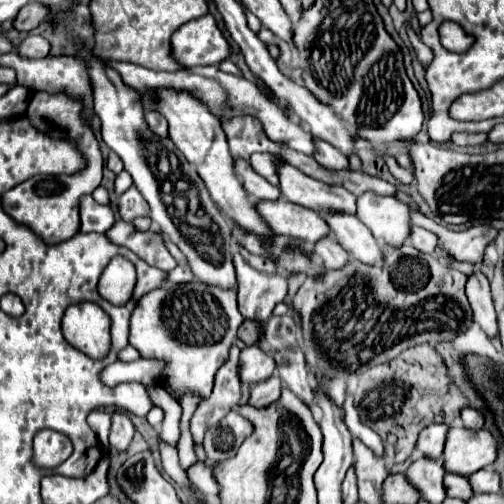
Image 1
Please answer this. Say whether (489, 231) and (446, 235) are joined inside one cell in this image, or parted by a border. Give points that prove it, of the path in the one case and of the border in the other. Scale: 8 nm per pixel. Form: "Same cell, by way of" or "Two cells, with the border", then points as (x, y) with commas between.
Same cell, by way of (476, 233)

